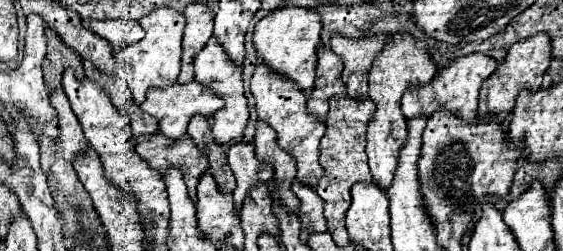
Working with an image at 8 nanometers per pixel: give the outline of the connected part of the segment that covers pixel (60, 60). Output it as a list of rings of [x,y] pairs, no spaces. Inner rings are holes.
[[[47,29],[47,41],[49,43],[47,43],[47,55],[43,61],[43,73],[49,89],[55,89],[57,85],[61,85],[61,75],[65,67],[73,67],[79,79],[85,77],[81,57],[73,53],[73,49],[67,49],[67,45],[57,37],[57,33],[53,33],[53,29]]]

